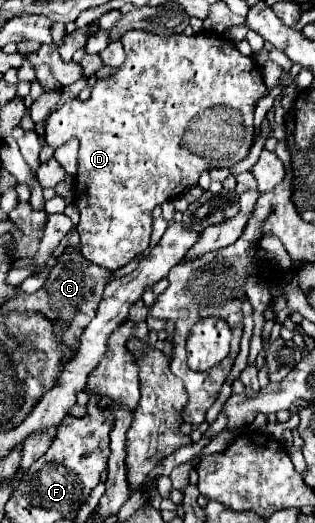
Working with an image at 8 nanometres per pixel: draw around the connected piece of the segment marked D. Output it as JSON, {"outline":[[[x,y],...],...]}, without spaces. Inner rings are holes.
{"outline":[[[131,30],[121,36],[121,44],[125,48],[125,62],[111,76],[97,80],[87,102],[73,98],[61,110],[53,112],[45,128],[45,140],[51,148],[59,148],[71,138],[79,140],[75,176],[75,206],[81,216],[77,226],[81,236],[79,248],[85,260],[111,272],[149,248],[151,210],[155,206],[195,186],[203,170],[229,168],[249,154],[255,132],[255,102],[265,92],[265,82],[255,60],[243,56],[225,36],[207,32],[195,36],[151,36],[149,32]],[[211,112],[235,112],[235,116],[239,116],[239,132],[231,132],[227,140],[215,140],[211,152],[207,152],[207,148],[191,148],[191,128],[195,128],[195,120],[203,120],[203,116],[211,116]]]}

